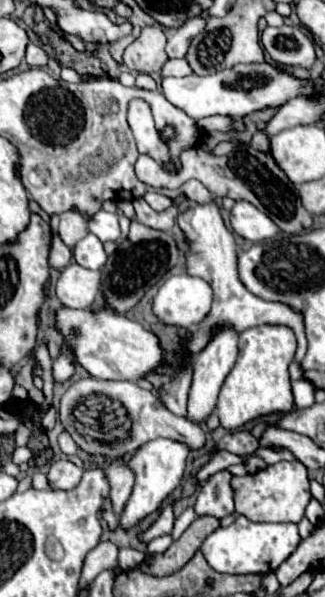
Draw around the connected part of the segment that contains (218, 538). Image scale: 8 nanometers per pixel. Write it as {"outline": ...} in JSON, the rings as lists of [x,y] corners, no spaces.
{"outline":[[[238,515],[232,525],[218,527],[216,531],[212,531],[204,539],[200,551],[210,563],[210,567],[214,567],[214,571],[218,573],[266,575],[266,573],[274,573],[294,553],[298,543],[300,543],[300,535],[294,523],[254,523],[244,515]]]}

